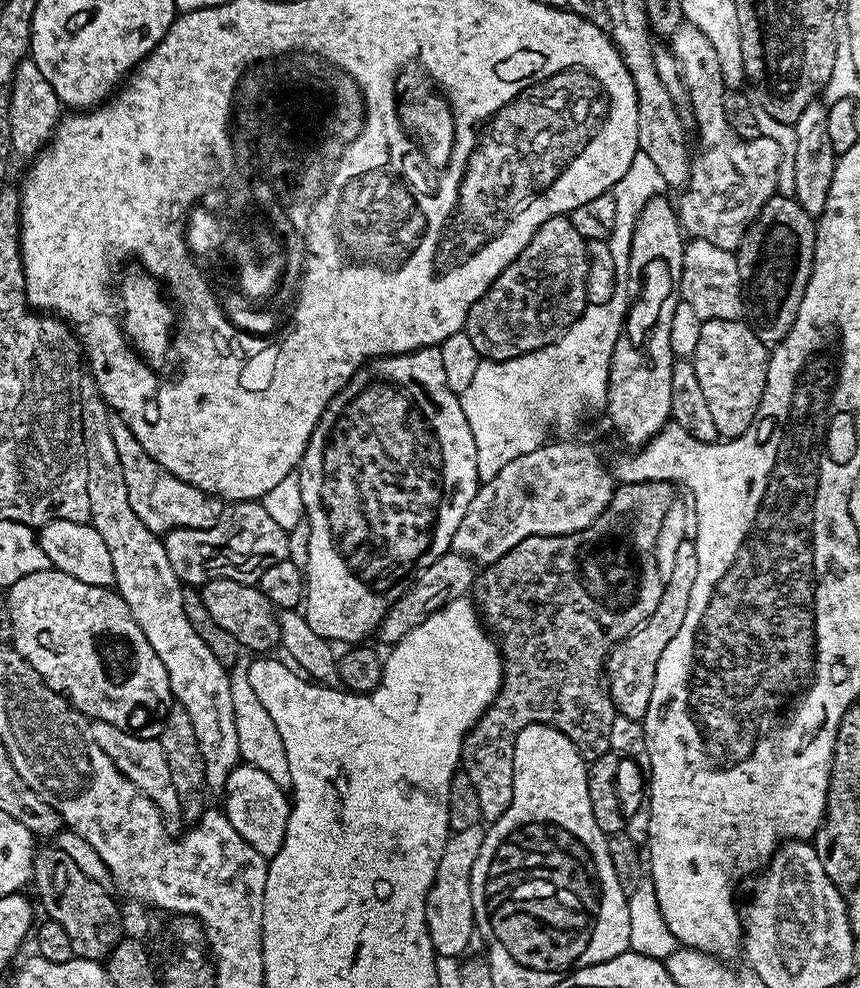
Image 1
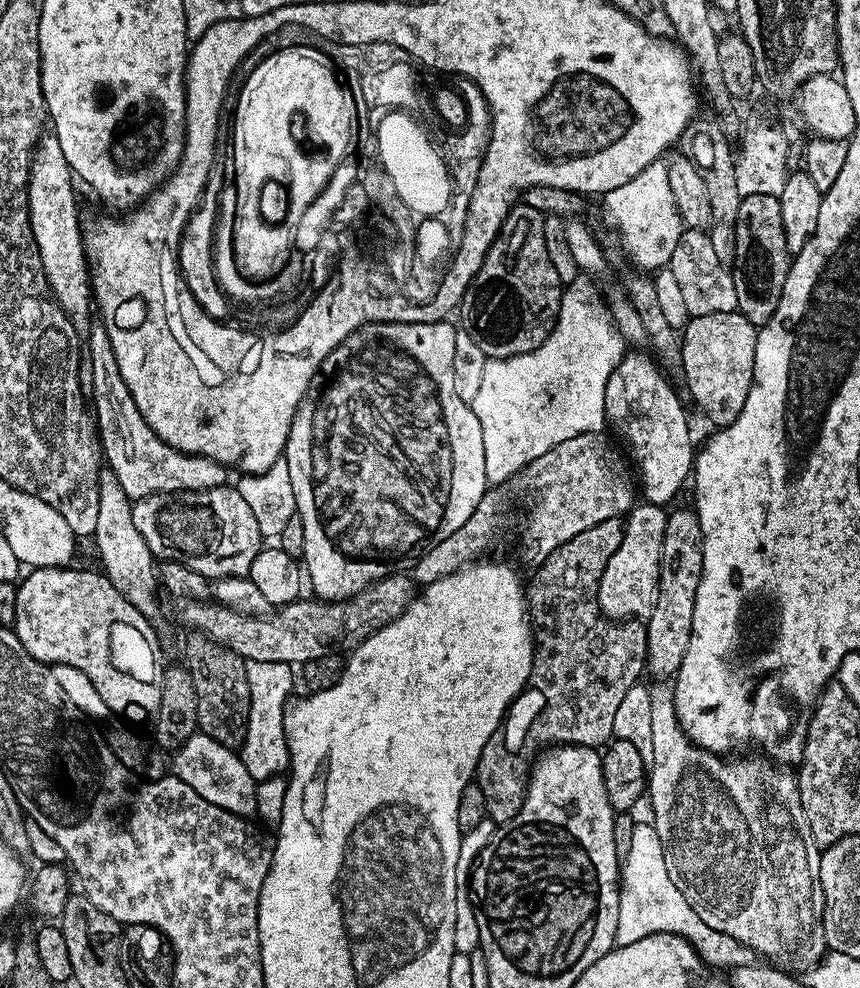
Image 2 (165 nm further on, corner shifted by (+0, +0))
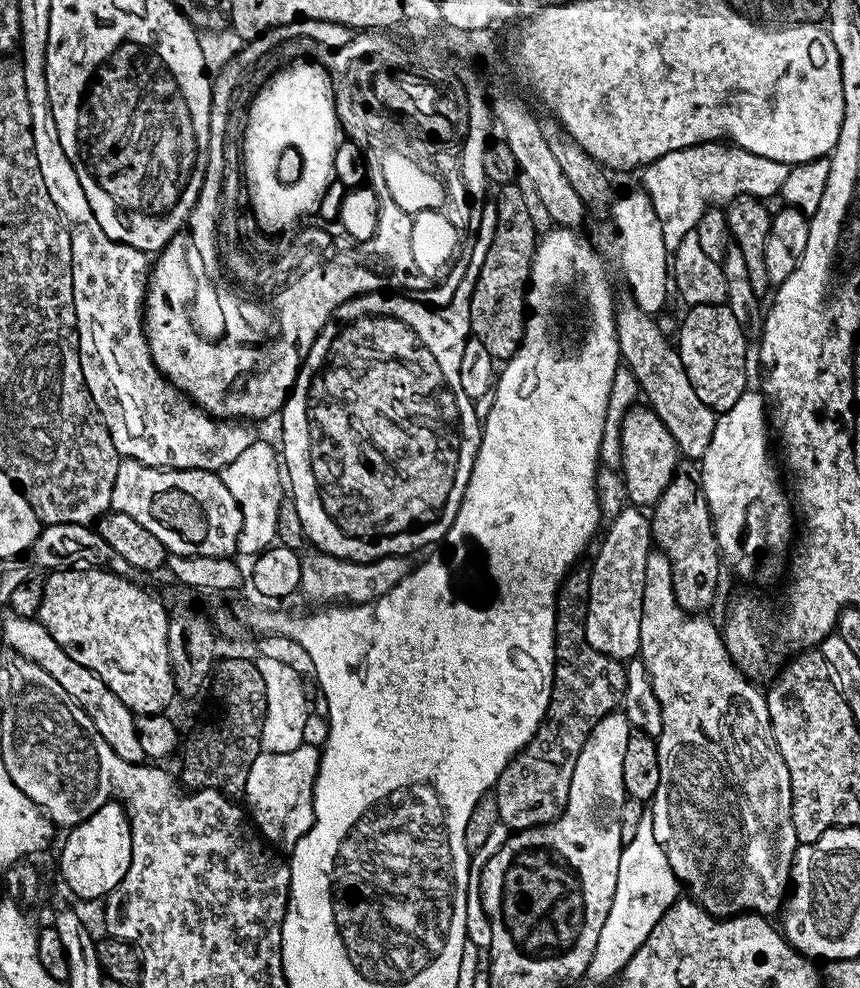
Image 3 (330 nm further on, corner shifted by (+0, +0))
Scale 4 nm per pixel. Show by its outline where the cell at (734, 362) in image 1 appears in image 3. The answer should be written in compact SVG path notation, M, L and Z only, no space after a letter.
M727 303L722 304L693 304L687 309L684 321L680 324L680 344L678 340L678 351L680 361L686 370L686 378L690 378L690 386L694 386L694 394L706 402L713 412L719 414L730 410L738 398L749 387L748 384L748 340L745 325L734 318L734 314L728 308Z

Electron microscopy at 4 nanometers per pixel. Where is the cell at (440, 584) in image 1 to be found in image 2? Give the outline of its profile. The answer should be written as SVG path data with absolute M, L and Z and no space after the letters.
M393 574L376 580L368 587L362 589L356 596L348 600L321 600L319 598L299 598L291 604L283 607L277 607L269 616L247 616L246 613L239 613L238 610L232 610L222 603L207 600L189 600L181 603L180 620L185 625L185 629L201 632L214 642L226 646L228 650L234 650L244 661L253 660L254 662L282 662L293 666L301 666L310 662L314 658L322 658L323 655L339 653L342 648L351 650L358 647L359 644L370 634L382 630L394 618L398 618L408 607L410 602L417 595L418 588L411 575Z

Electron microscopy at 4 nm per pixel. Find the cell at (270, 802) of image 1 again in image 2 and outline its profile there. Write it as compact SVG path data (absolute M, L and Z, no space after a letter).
M196 731L190 739L182 742L173 751L170 770L211 805L245 818L253 817L257 813L258 782L250 776L239 753L233 748L222 746L220 742L215 742L214 738L210 738L202 731Z

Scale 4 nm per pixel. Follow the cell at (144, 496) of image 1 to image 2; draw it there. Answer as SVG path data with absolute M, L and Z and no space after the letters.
M103 326L93 327L87 333L86 358L87 361L89 358L92 369L90 402L94 407L102 454L107 467L118 478L122 490L126 490L129 500L135 502L159 492L214 490L229 483L229 469L217 460L174 450L174 446L162 442L162 438L158 438L158 434L150 430L146 418L138 414L138 406L134 406L134 398L130 390L126 390L126 382L122 382L110 338Z

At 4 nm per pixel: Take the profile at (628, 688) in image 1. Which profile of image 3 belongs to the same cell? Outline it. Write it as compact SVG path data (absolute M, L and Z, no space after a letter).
M695 463L679 465L676 477L666 486L662 498L651 509L652 539L655 547L670 558L670 574L674 582L674 596L688 612L707 613L716 600L716 587L720 584L722 557L712 525L712 515L700 485Z

